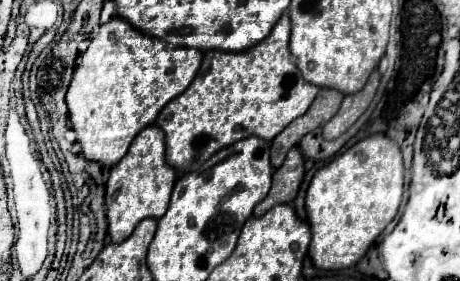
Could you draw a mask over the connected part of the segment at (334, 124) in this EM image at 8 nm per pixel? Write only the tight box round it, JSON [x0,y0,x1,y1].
[323,70,381,140]

